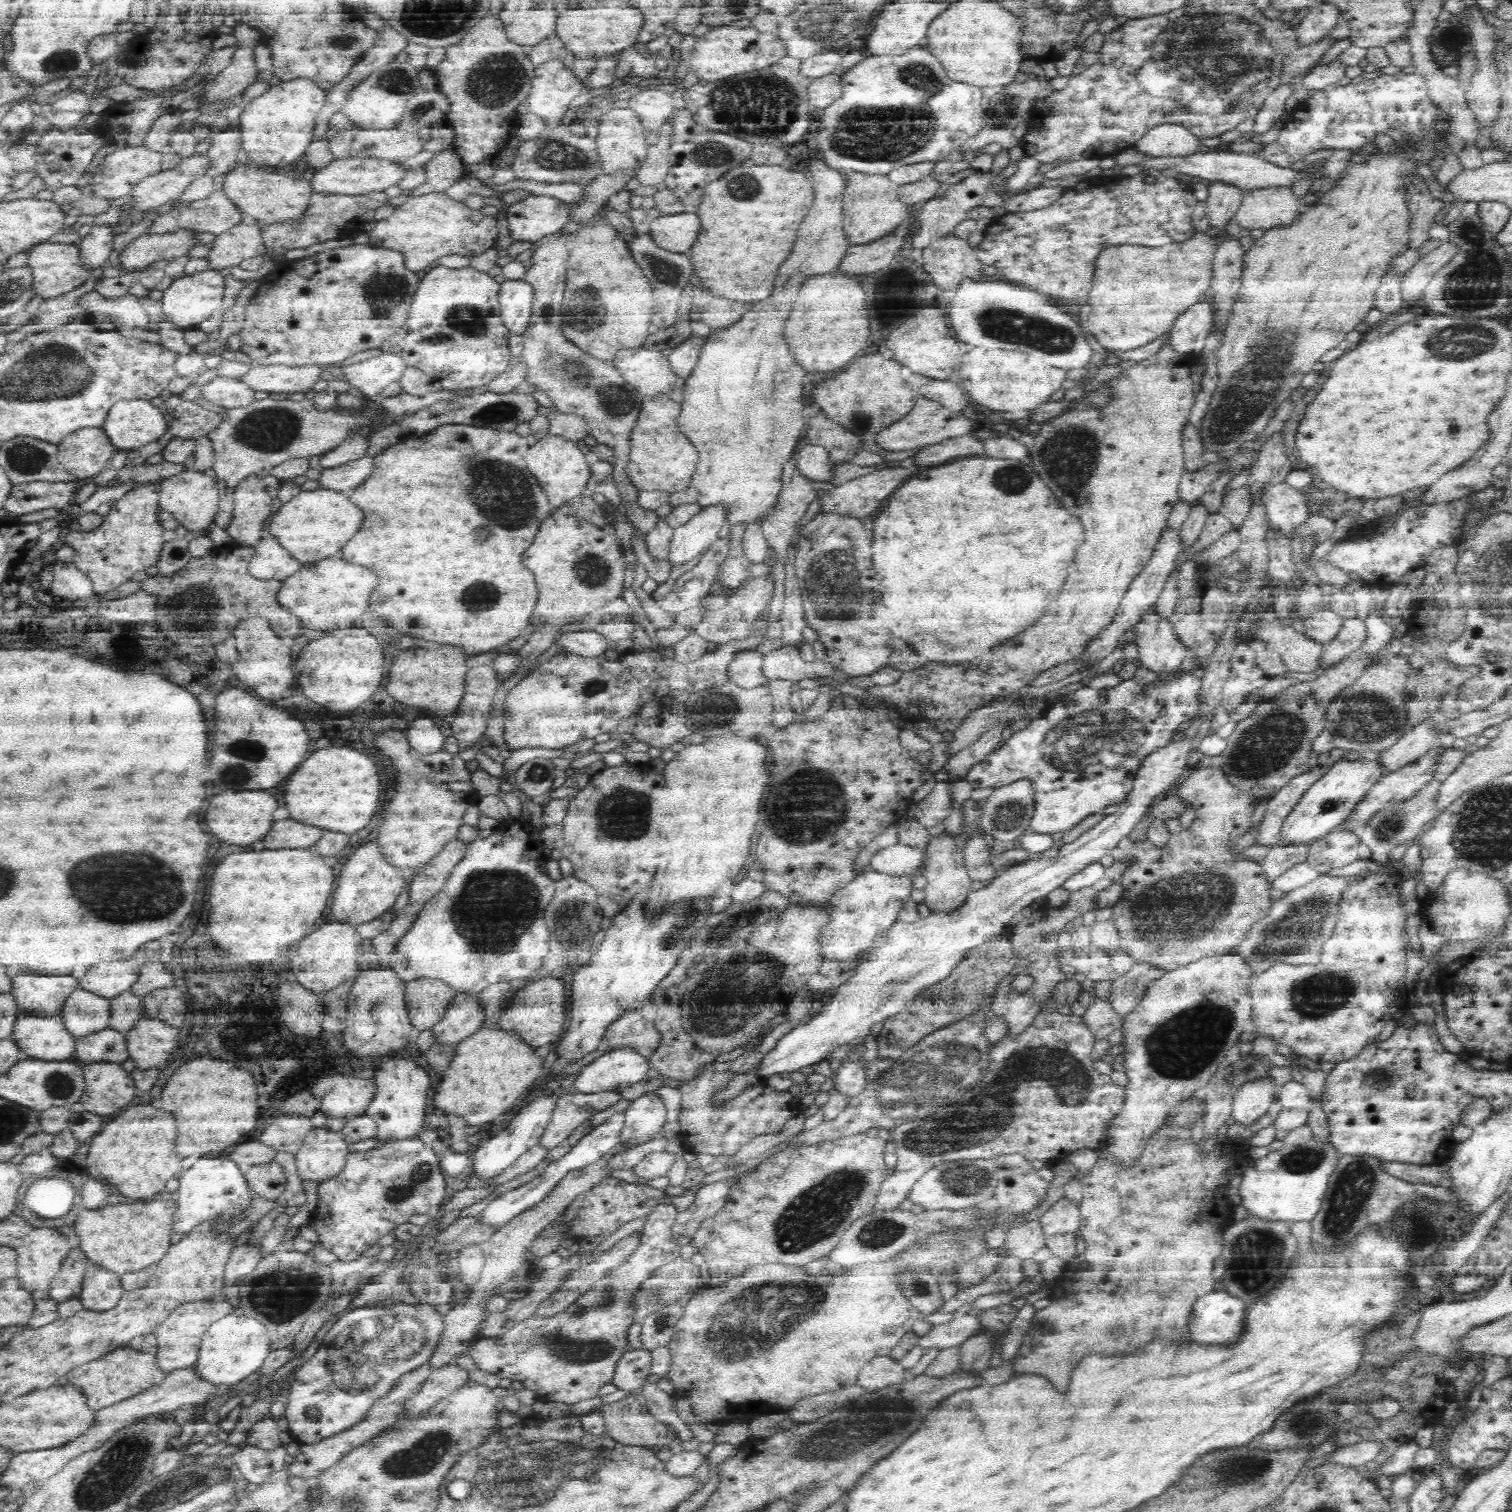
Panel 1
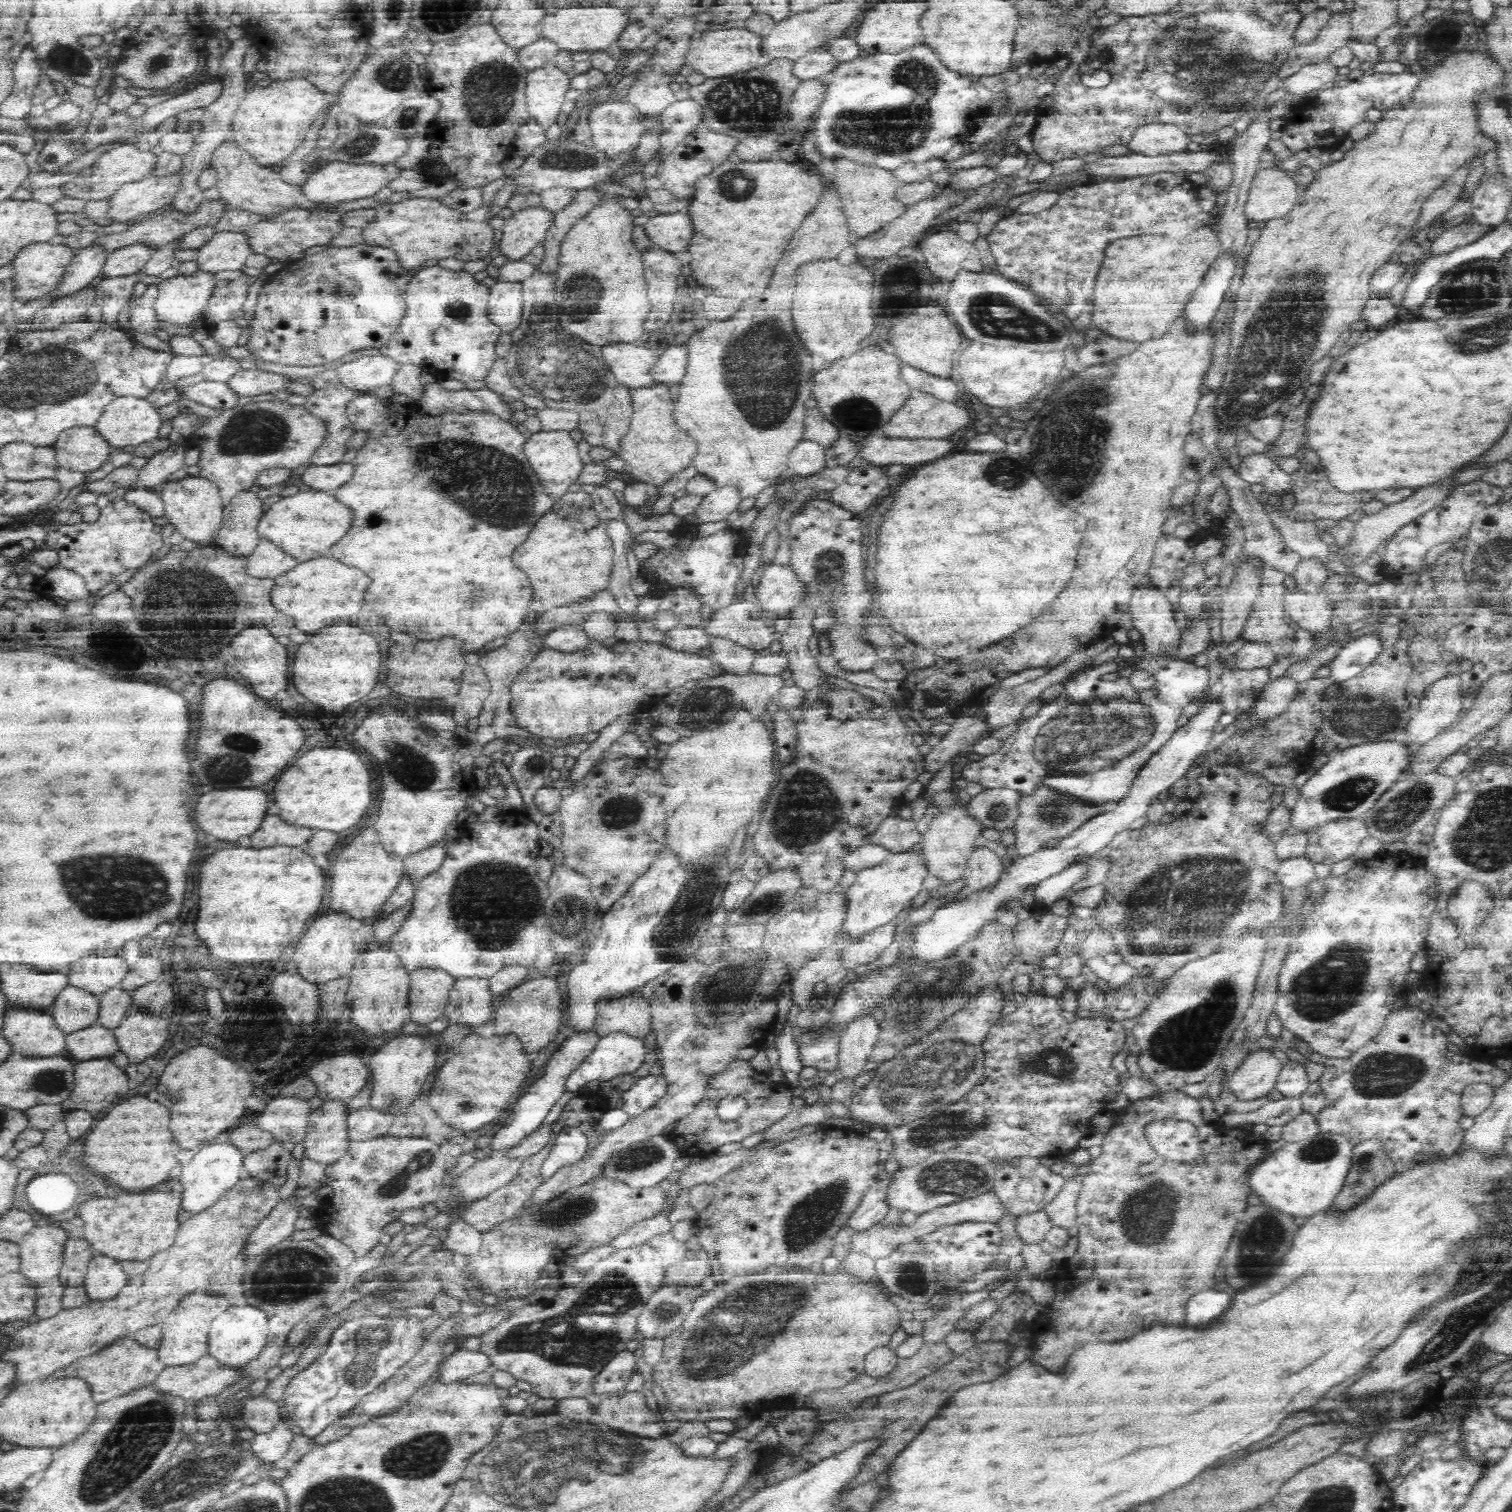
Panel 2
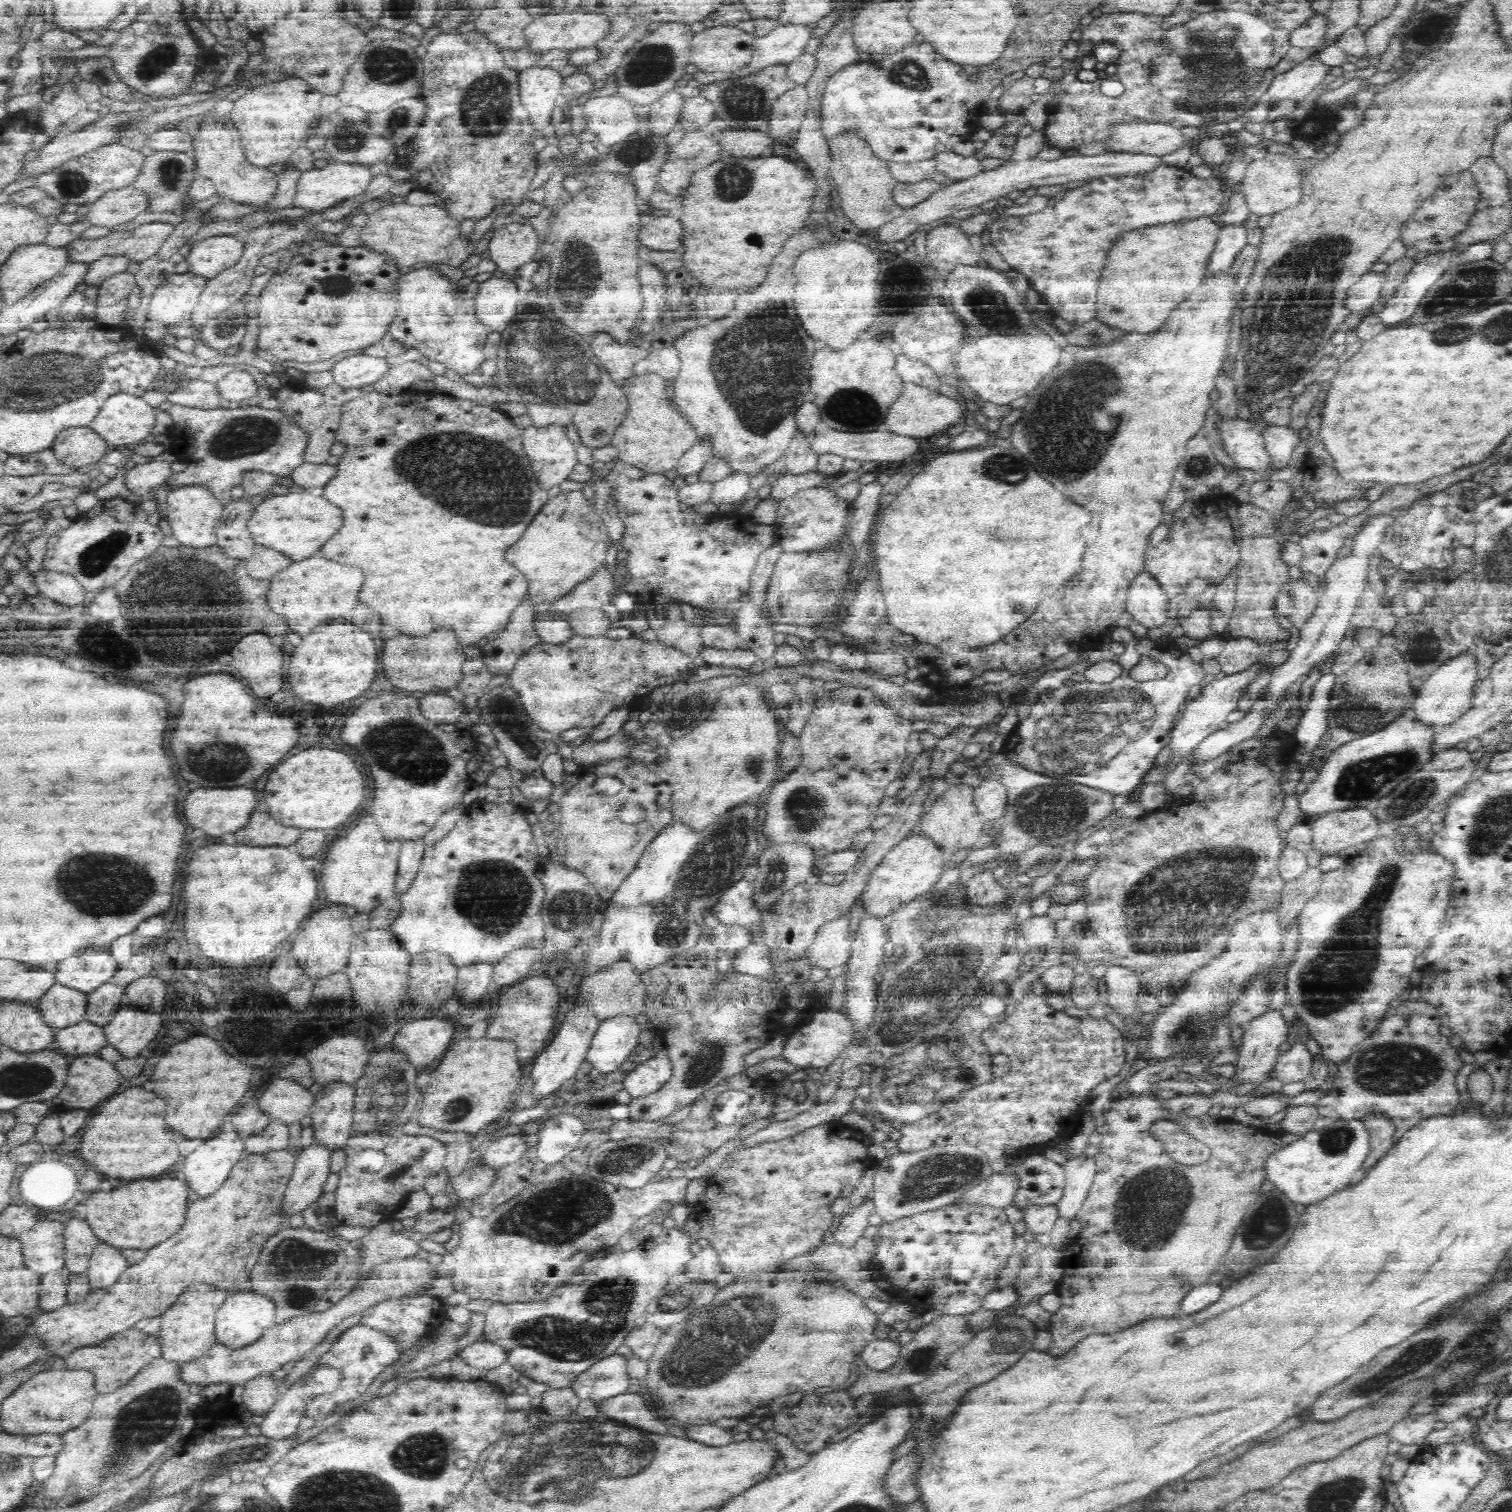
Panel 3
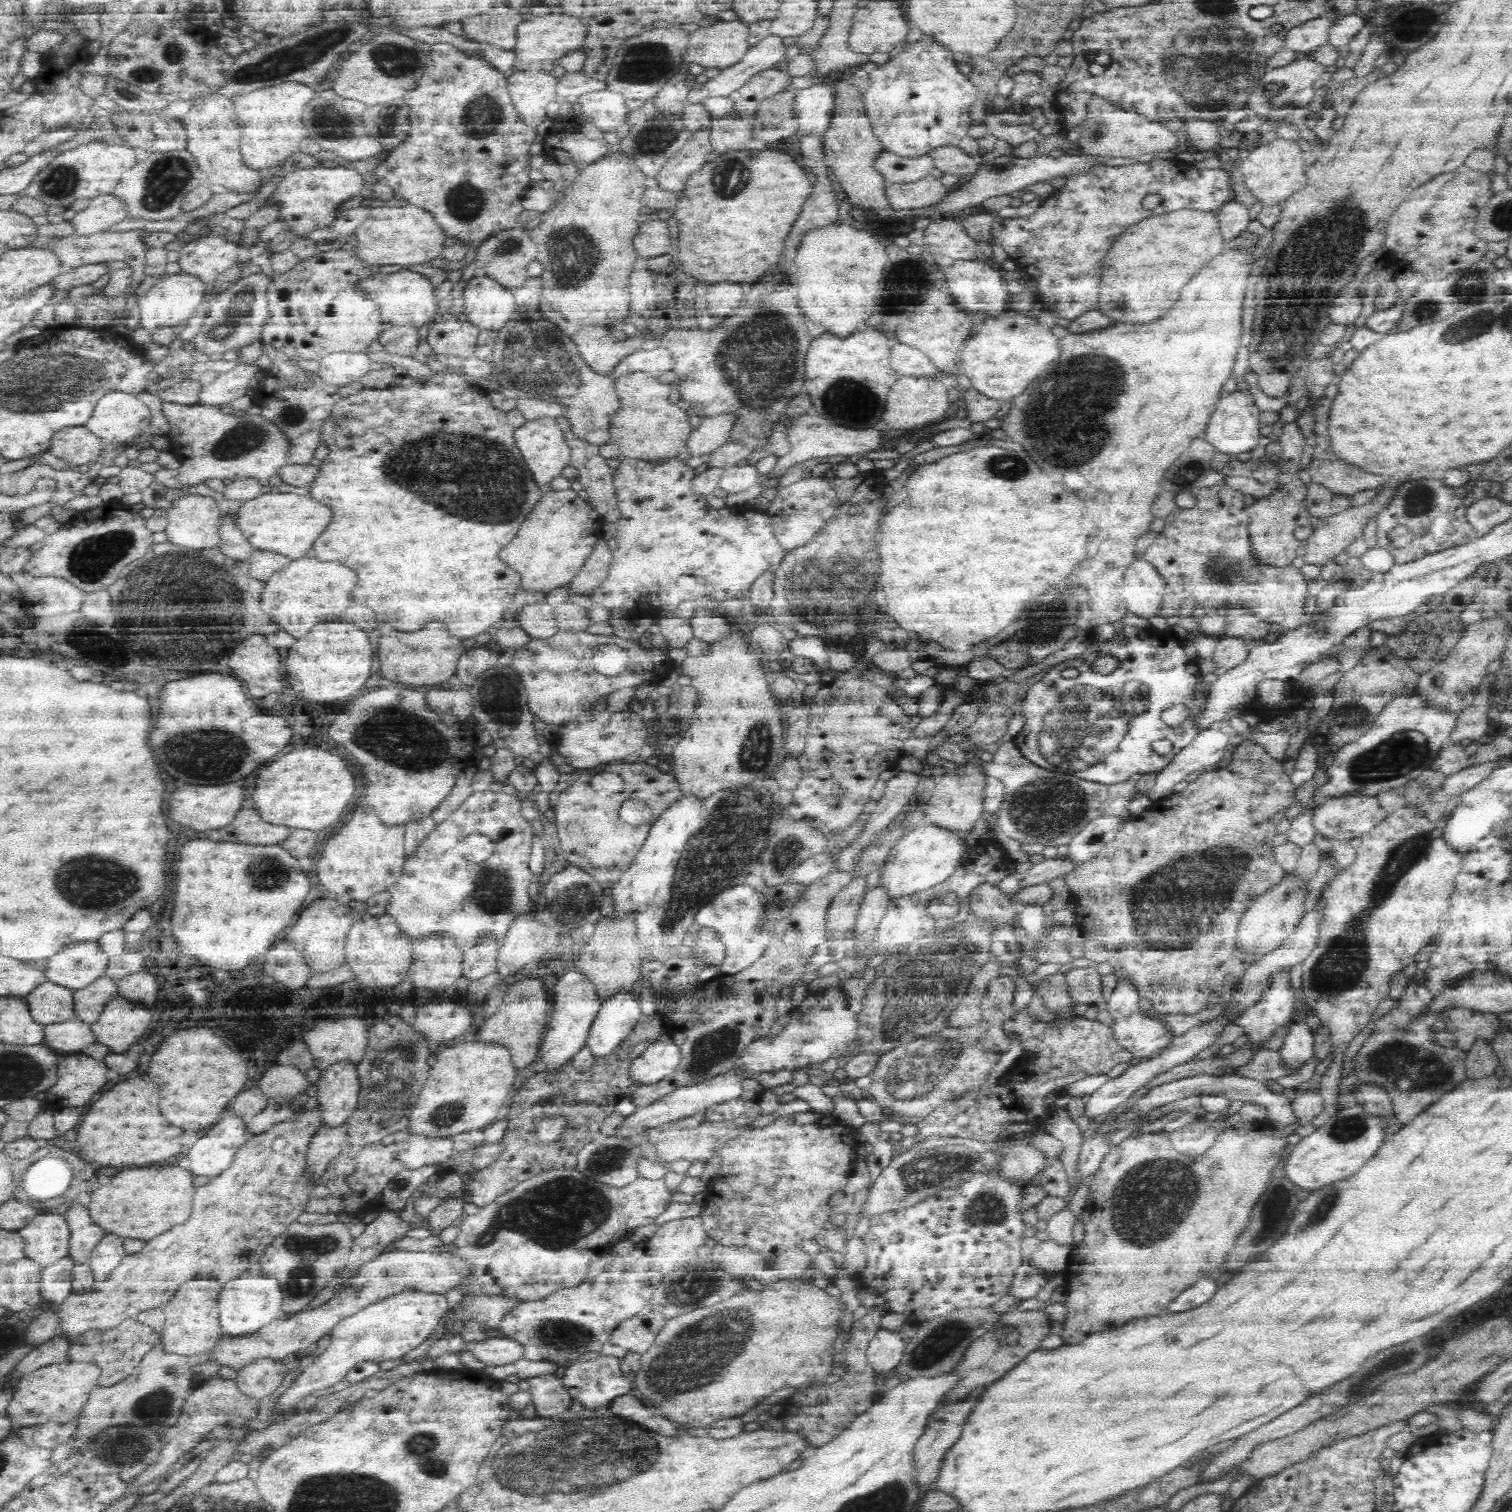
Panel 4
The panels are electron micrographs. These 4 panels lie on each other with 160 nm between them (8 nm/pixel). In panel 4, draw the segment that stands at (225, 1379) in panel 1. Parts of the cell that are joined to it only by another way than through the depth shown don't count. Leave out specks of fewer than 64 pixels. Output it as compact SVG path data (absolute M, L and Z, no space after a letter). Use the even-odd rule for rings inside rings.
M250 1270L242 1272L238 1278L230 1280L224 1284L220 1298L218 1298L218 1308L220 1308L220 1322L225 1335L232 1337L237 1335L250 1335L260 1331L260 1328L270 1325L273 1320L279 1318L283 1312L283 1292L280 1281L276 1276L260 1272L254 1274Z

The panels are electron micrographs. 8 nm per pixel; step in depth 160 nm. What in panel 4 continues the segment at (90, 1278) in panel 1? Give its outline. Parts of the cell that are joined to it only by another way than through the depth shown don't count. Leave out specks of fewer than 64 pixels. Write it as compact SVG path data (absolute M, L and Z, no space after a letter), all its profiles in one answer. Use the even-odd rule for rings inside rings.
M106 1233L104 1238L92 1249L89 1263L92 1267L95 1280L106 1280L108 1274L120 1264L127 1252L124 1250L123 1237L117 1234Z

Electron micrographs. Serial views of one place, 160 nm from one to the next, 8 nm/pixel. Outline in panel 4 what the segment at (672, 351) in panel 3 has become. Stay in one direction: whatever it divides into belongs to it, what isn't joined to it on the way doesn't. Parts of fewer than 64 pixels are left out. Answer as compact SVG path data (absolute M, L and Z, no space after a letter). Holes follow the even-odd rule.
M659 346L655 349L645 350L640 348L628 356L624 356L624 360L606 376L612 379L618 379L623 375L634 372L646 372L652 377L660 377L664 372L673 370L675 366L674 359L670 351Z

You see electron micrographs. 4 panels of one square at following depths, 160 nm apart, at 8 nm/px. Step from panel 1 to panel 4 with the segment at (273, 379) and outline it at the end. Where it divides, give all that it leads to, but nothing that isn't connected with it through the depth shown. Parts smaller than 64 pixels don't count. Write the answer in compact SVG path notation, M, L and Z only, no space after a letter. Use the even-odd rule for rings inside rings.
M241 363L232 372L220 374L212 384L201 386L197 395L198 405L221 407L246 394L246 386L258 372L255 365Z

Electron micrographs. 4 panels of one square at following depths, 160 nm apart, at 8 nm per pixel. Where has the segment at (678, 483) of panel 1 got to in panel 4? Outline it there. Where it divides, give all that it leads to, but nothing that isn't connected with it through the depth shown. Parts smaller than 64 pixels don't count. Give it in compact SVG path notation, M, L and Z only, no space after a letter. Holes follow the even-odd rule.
M634 372L615 380L614 389L620 408L616 408L610 416L609 434L610 442L618 444L622 455L649 462L664 462L686 449L695 423L678 404L670 402L674 388L675 384L658 381L646 372Z

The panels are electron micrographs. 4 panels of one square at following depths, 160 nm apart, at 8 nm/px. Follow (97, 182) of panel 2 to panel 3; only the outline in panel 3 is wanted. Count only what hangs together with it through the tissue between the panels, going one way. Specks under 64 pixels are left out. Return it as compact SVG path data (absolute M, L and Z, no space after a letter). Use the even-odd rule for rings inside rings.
M116 142L96 146L90 152L75 156L60 164L58 168L37 176L34 188L42 191L61 205L90 204L98 200L105 192L127 188L137 178L145 156L138 150L132 150Z

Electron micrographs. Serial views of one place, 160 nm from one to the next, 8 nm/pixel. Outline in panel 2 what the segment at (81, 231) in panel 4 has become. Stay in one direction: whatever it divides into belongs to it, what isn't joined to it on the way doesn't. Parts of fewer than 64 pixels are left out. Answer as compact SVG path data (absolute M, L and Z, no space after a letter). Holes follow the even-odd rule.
M180 173L168 178L144 178L120 186L106 198L104 217L112 220L112 229L122 227L128 220L170 205L179 188Z

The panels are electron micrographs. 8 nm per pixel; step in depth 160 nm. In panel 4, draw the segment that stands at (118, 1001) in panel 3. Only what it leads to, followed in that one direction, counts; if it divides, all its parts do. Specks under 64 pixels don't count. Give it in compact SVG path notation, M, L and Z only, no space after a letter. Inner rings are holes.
M104 974L94 983L74 989L72 992L74 1018L80 1019L89 1025L96 1022L104 1004L118 994L115 982L116 980Z

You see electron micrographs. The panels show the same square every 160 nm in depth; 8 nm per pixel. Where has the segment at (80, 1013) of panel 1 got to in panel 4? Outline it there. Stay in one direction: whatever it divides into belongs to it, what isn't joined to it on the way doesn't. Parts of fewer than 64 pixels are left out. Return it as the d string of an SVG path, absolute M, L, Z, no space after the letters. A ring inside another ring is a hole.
M47 981L32 988L23 998L32 1019L45 1025L74 1018L72 992L73 989Z

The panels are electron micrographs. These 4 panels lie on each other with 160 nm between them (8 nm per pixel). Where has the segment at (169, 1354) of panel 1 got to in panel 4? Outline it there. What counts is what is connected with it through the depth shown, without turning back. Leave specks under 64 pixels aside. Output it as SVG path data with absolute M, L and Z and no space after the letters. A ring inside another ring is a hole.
M194 1278L180 1284L174 1298L164 1306L166 1322L164 1322L164 1332L162 1332L162 1344L166 1352L190 1357L214 1349L226 1336L218 1322L218 1312L214 1308L216 1298L212 1298L214 1294L208 1292L212 1288L222 1288L222 1286L224 1286L222 1282L212 1280L212 1278Z

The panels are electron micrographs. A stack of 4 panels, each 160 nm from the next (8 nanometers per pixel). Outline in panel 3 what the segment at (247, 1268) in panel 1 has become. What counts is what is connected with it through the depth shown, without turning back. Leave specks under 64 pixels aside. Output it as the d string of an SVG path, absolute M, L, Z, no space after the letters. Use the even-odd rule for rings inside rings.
M314 1140L313 1144L302 1148L286 1189L283 1205L288 1214L314 1206L324 1194L322 1187L331 1173L334 1150L323 1140Z

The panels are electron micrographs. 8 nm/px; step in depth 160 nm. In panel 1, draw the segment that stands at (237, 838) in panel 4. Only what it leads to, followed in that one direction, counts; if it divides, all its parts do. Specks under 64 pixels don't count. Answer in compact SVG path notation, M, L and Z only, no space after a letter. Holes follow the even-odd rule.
M276 820L262 838L264 848L308 848L322 836L320 828L304 826L292 820Z

